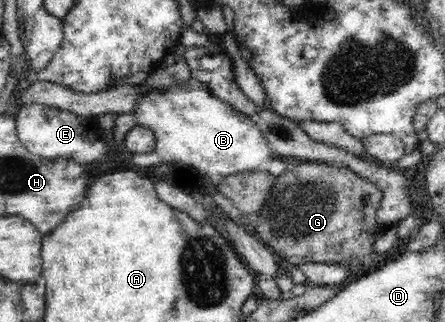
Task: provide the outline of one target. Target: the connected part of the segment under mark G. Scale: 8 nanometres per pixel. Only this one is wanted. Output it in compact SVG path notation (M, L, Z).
M293 161L281 176L276 178L266 201L258 211L258 224L255 236L260 243L266 244L289 264L319 262L329 264L359 266L368 270L379 258L373 253L376 242L377 226L374 222L374 211L381 202L382 192L377 185L367 182L346 167L337 165L316 164L309 161Z

